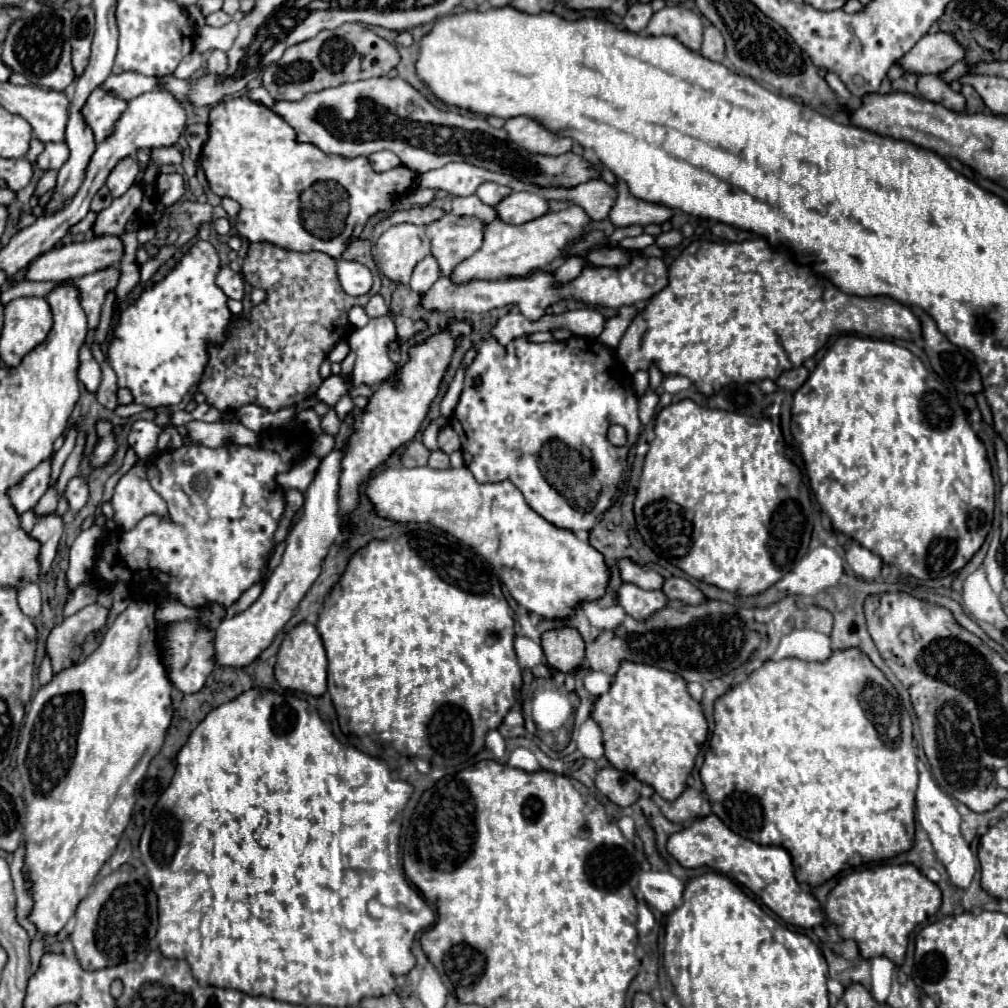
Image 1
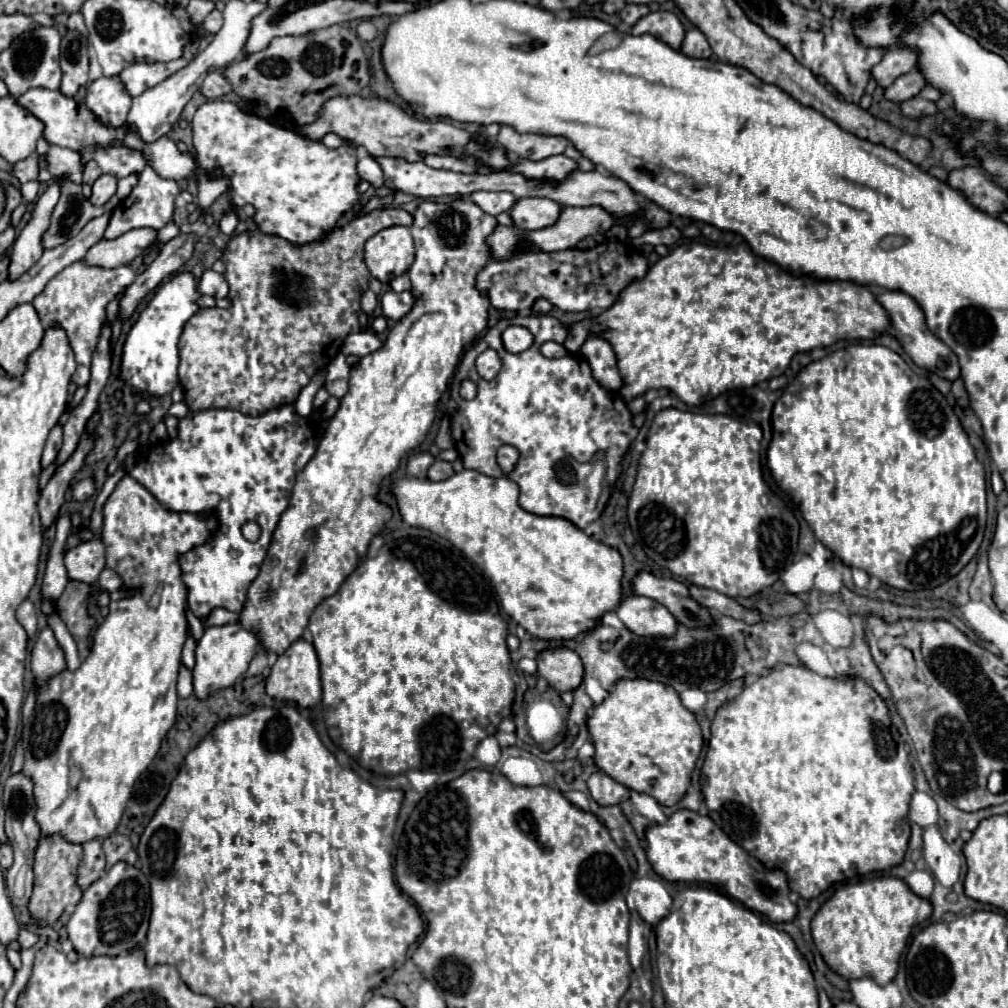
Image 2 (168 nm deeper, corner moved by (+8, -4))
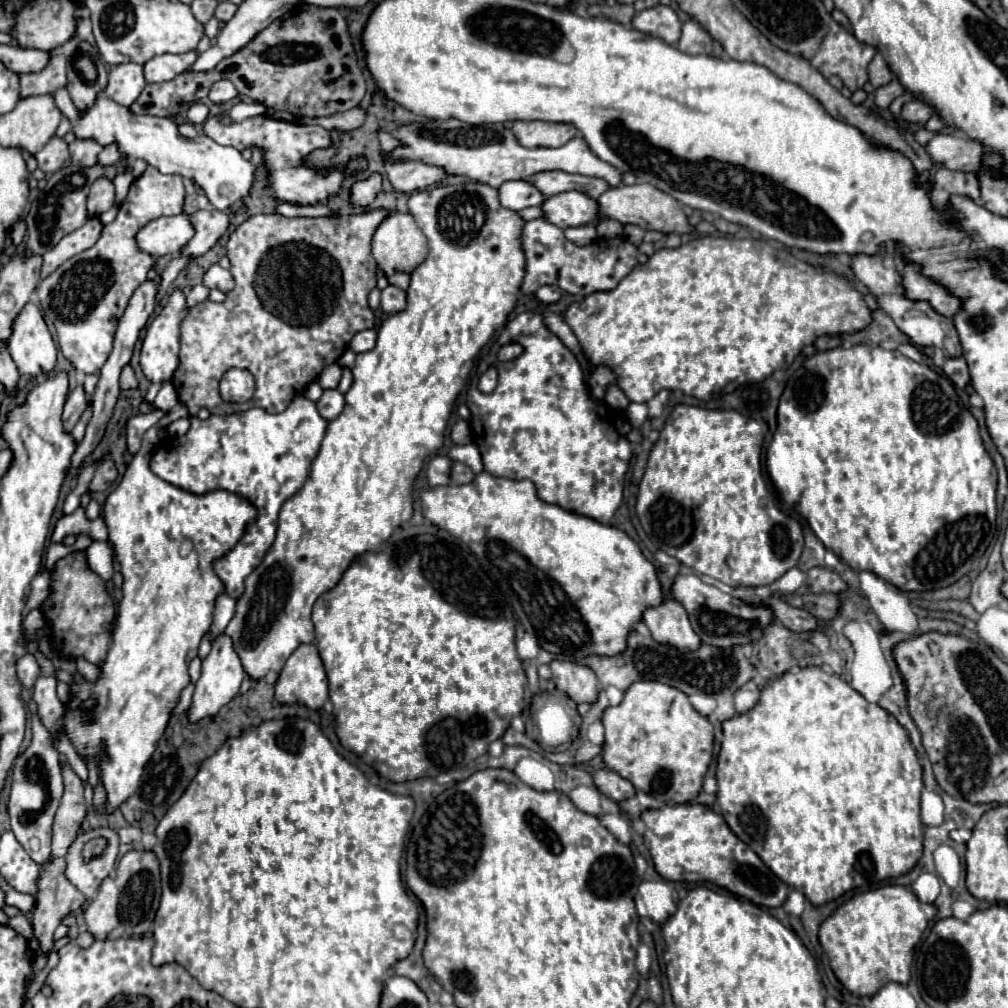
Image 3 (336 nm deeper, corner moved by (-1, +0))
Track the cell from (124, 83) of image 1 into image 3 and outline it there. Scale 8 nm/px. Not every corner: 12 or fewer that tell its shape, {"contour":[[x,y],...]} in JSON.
{"contour":[[198,53],[158,55],[144,63],[146,83],[172,81]]}

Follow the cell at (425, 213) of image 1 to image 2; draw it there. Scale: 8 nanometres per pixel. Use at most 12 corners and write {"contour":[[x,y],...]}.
{"contour":[[231,237],[227,309],[179,339],[189,411],[257,417],[359,333],[365,241]]}

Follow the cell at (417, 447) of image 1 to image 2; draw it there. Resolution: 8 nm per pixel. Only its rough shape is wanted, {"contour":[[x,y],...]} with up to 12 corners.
{"contour":[[429,453],[413,455],[407,475],[427,479],[427,469],[435,457]]}

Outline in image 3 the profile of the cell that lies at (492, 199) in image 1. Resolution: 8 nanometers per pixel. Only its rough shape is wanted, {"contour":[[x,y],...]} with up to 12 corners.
{"contour":[[526,181],[498,187],[502,207],[520,211],[546,197]]}

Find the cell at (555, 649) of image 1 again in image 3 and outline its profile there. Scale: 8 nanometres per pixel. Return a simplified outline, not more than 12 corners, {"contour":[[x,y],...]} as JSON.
{"contour":[[550,663],[552,681],[576,703],[598,697],[598,679],[586,665]]}

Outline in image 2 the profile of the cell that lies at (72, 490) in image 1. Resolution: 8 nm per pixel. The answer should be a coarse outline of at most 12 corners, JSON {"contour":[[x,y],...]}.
{"contour":[[95,481],[73,483],[73,499],[87,501],[95,495]]}

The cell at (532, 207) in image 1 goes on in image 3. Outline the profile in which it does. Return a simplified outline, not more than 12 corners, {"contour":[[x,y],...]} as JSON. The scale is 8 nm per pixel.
{"contour":[[580,191],[546,197],[544,219],[568,229],[596,221],[596,201]]}

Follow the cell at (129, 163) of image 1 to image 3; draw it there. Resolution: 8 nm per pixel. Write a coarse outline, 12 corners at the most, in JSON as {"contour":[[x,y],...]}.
{"contour":[[98,179],[88,195],[90,217],[114,205],[114,183]]}

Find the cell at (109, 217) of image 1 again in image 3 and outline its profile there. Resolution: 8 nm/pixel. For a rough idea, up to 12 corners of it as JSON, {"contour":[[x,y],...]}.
{"contour":[[98,217],[66,235],[44,255],[40,277],[90,249],[102,235]]}

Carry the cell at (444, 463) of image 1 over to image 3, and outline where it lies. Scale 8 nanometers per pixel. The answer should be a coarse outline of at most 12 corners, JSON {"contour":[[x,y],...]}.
{"contour":[[454,461],[452,483],[470,483],[474,473],[468,465]]}

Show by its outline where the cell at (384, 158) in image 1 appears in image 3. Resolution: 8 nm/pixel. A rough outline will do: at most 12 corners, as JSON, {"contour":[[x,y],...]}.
{"contour":[[372,173],[352,189],[354,205],[368,205],[382,189],[382,175]]}

